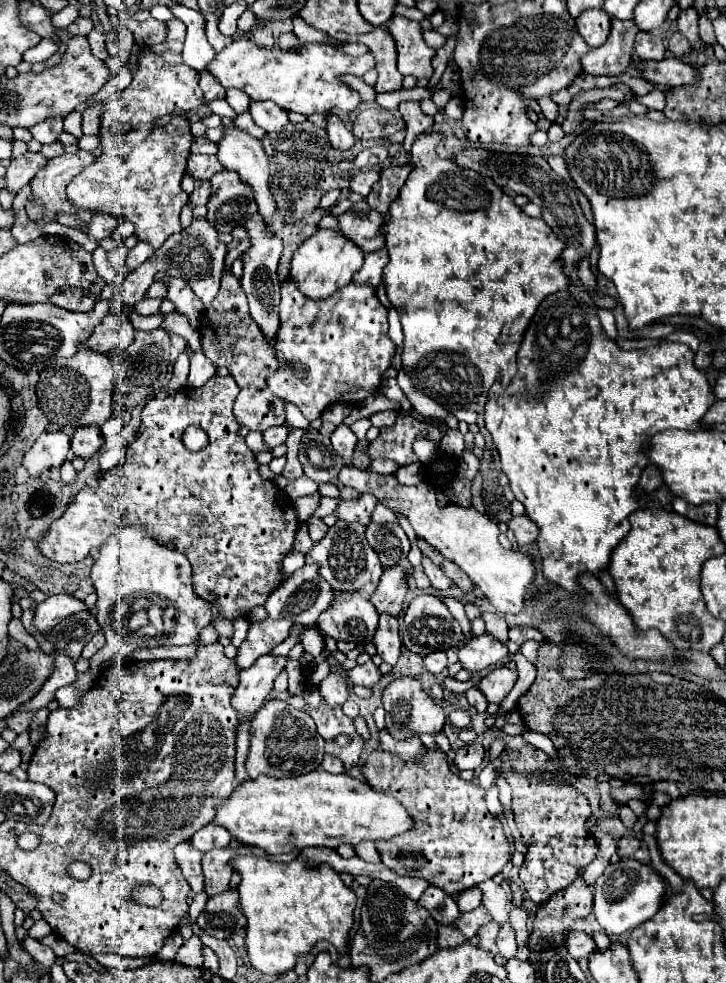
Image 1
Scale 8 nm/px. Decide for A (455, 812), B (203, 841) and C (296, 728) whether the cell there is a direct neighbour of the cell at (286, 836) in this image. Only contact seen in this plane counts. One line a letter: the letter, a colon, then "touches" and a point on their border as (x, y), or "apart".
A: touches (399, 802)
B: touches (223, 827)
C: touches (282, 777)

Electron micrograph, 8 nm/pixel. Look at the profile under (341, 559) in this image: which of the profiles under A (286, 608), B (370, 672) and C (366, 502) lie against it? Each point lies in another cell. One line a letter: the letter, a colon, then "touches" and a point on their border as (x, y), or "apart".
A: touches (320, 576)
B: apart
C: touches (353, 522)

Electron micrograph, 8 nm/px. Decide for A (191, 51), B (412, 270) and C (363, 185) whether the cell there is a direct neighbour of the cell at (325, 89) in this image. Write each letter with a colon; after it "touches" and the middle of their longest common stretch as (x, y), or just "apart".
A: touches (211, 61)
B: apart
C: apart

